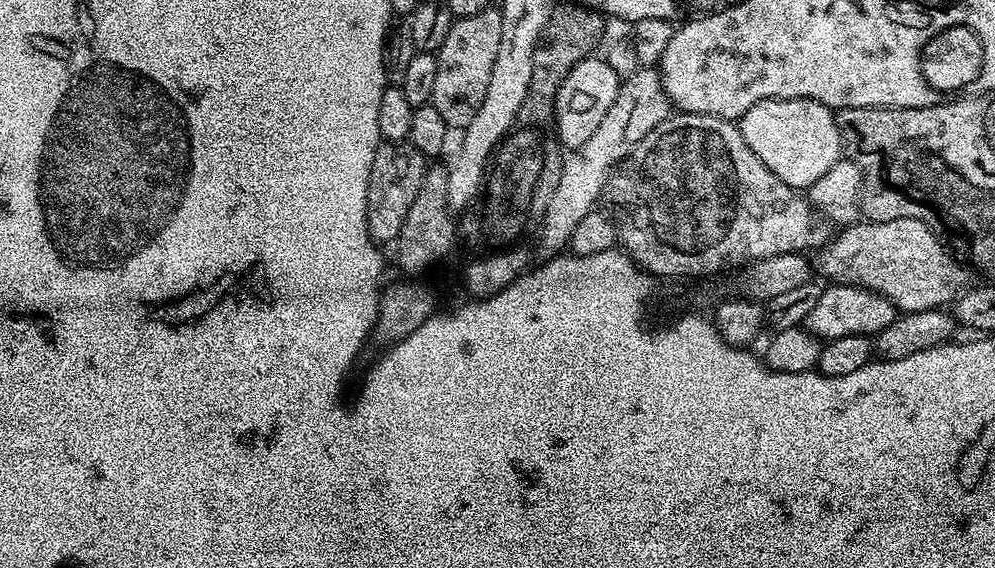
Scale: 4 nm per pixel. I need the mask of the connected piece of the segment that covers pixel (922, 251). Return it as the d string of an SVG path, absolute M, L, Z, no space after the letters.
M894 218L890 222L881 224L857 222L841 227L837 232L840 233L836 237L833 235L815 253L815 271L819 275L821 272L826 278L825 281L833 284L853 284L859 288L874 290L878 294L890 298L890 302L894 302L894 306L901 313L943 309L945 306L951 305L969 287L969 269L961 263L956 253L932 229L914 218Z

